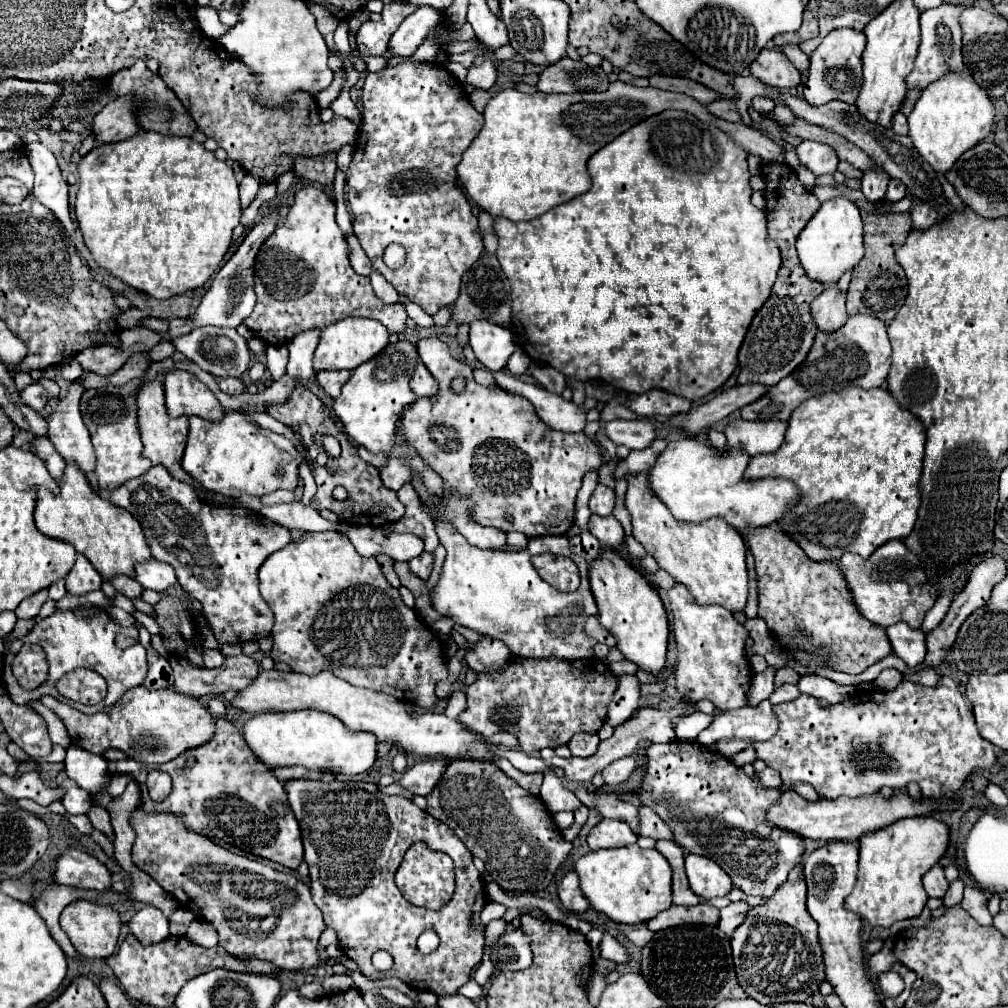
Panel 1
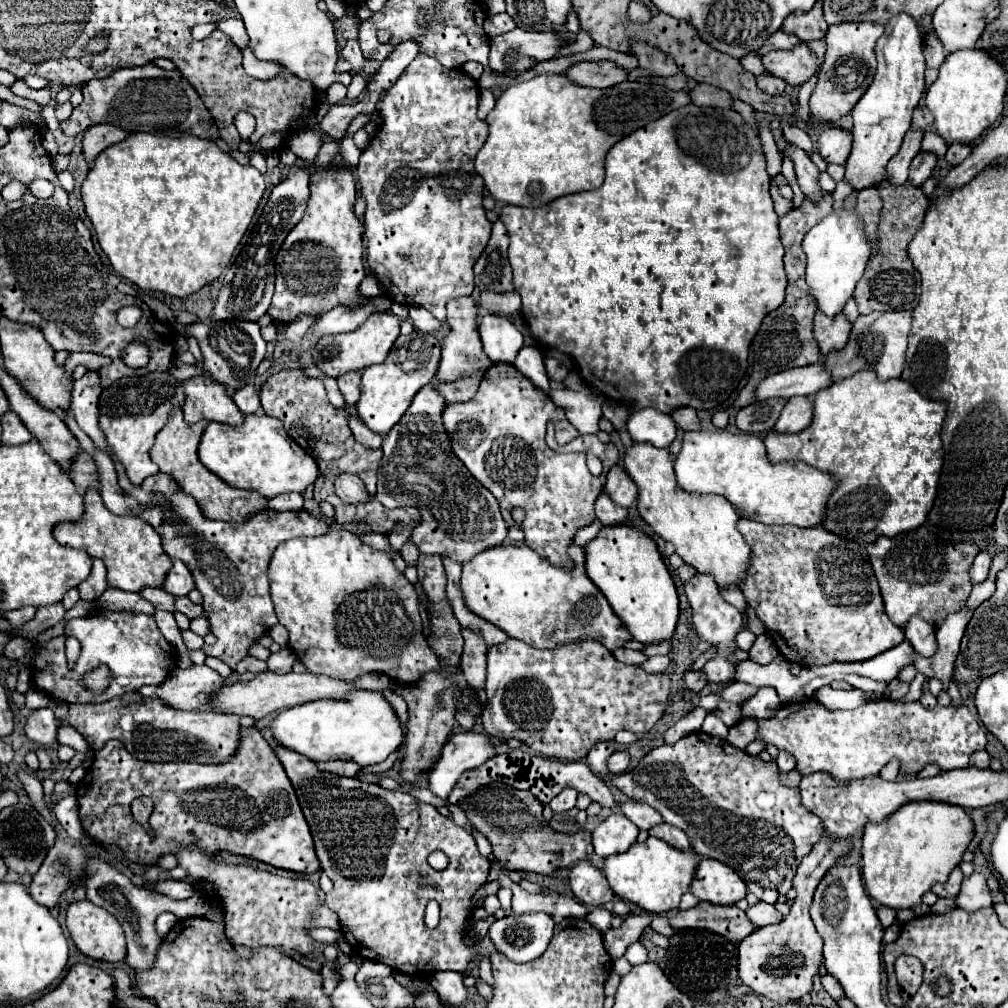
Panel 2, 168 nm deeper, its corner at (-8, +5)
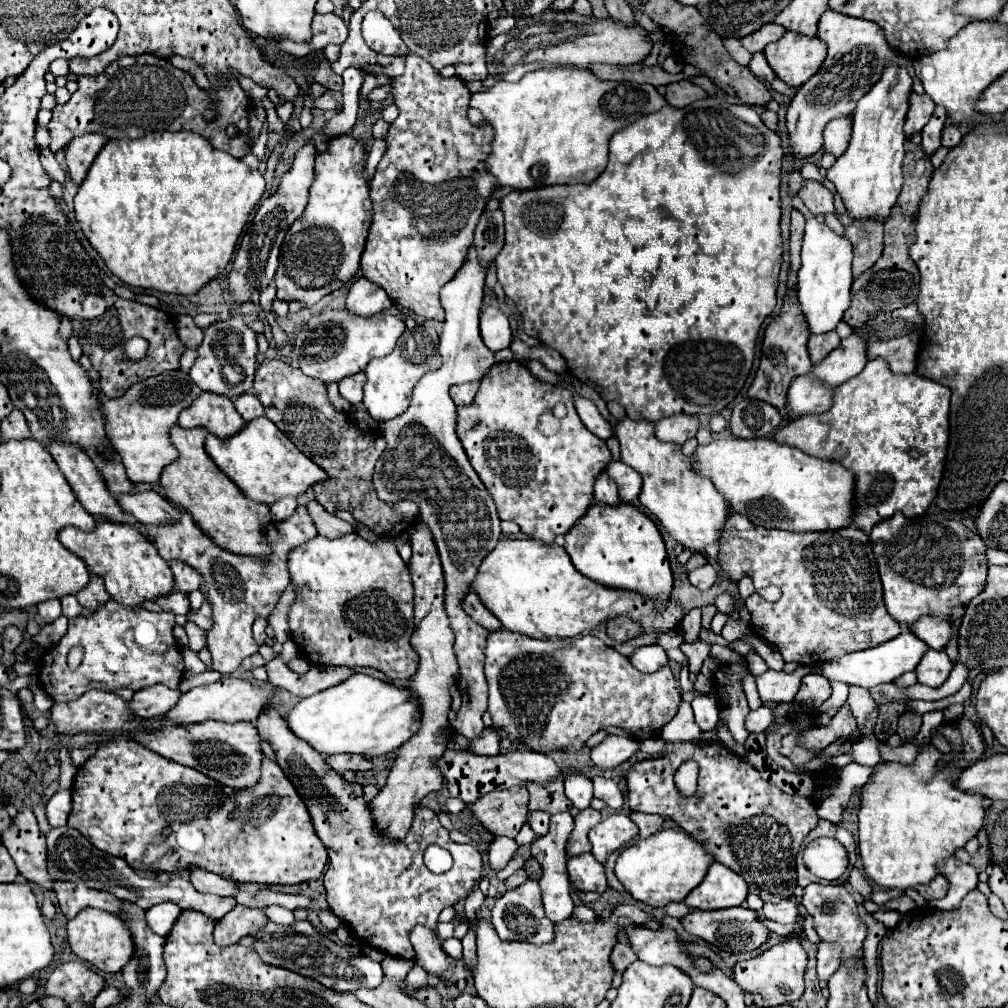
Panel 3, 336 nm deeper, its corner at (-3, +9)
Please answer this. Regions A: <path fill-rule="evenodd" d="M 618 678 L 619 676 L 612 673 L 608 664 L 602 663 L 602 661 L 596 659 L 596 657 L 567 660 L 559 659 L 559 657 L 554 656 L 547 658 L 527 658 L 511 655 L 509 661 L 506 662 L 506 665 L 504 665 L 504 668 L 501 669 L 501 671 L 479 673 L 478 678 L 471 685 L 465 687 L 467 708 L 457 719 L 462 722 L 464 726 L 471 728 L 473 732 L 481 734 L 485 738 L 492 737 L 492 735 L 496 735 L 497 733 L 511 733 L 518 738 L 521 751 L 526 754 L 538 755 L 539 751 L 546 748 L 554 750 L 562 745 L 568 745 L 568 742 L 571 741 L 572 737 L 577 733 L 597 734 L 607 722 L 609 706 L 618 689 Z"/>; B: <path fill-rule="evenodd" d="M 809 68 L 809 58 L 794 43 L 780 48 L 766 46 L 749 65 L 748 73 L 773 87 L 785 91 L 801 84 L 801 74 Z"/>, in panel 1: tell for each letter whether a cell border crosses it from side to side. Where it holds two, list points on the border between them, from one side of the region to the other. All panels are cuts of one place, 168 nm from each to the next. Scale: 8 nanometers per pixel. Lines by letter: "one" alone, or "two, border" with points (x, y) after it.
A: one
B: two, border (779, 48), (789, 61), (801, 73)

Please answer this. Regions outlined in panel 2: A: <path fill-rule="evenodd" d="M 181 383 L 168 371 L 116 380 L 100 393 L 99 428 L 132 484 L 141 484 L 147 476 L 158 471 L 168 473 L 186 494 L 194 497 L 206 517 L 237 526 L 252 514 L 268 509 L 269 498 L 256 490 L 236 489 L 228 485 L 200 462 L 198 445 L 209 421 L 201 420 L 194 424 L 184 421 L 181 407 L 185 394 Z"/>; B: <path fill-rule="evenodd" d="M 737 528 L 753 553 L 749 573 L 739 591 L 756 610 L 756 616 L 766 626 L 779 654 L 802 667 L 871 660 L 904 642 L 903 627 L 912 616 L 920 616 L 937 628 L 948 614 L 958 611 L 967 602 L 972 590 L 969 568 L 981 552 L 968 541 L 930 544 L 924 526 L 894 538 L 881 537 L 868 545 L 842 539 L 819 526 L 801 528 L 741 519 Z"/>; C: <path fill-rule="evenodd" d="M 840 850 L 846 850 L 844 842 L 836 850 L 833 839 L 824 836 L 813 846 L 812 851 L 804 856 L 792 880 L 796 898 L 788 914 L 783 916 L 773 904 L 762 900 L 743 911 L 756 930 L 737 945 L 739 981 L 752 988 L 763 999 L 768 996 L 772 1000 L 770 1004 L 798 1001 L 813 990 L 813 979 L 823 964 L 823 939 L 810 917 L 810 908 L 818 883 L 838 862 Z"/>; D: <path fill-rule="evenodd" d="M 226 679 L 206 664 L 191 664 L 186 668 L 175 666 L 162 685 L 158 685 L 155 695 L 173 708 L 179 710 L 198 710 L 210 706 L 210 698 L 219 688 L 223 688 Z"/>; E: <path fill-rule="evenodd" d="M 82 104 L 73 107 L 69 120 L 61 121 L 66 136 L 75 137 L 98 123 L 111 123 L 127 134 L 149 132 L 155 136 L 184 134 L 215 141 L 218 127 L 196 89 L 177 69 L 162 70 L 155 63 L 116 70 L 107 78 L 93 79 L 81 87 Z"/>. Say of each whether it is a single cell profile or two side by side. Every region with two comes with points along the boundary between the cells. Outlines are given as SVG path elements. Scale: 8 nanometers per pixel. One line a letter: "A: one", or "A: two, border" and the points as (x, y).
A: two, border (180, 407), (174, 406), (170, 410), (150, 448), (150, 458), (159, 470)
B: two, border (865, 545), (864, 548), (878, 585), (884, 611), (889, 619), (902, 628)
C: two, border (783, 916), (775, 923), (756, 927)
D: one
E: one

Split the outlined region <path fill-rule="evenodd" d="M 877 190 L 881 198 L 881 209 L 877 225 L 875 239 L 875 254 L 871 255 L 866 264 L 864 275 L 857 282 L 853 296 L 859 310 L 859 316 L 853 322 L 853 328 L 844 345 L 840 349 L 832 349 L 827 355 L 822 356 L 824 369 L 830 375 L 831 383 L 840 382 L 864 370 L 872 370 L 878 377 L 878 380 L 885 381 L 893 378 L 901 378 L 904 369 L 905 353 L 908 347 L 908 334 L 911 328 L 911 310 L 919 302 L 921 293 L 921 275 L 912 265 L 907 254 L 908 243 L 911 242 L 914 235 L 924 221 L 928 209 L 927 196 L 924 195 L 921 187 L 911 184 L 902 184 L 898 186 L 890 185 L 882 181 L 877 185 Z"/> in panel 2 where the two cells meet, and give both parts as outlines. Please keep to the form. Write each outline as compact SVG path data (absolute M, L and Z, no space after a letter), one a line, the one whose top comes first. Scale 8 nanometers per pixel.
M882 181L877 185L881 198L881 209L875 239L875 254L866 264L864 275L857 282L853 296L859 315L871 314L874 311L911 311L919 302L921 293L921 275L912 265L907 254L908 243L924 221L928 209L927 196L921 187L911 184L898 186Z
M874 311L871 314L859 315L853 322L846 345L840 349L832 349L822 356L822 363L830 375L831 383L840 382L864 370L872 370L880 381L901 378L911 318L911 311Z

